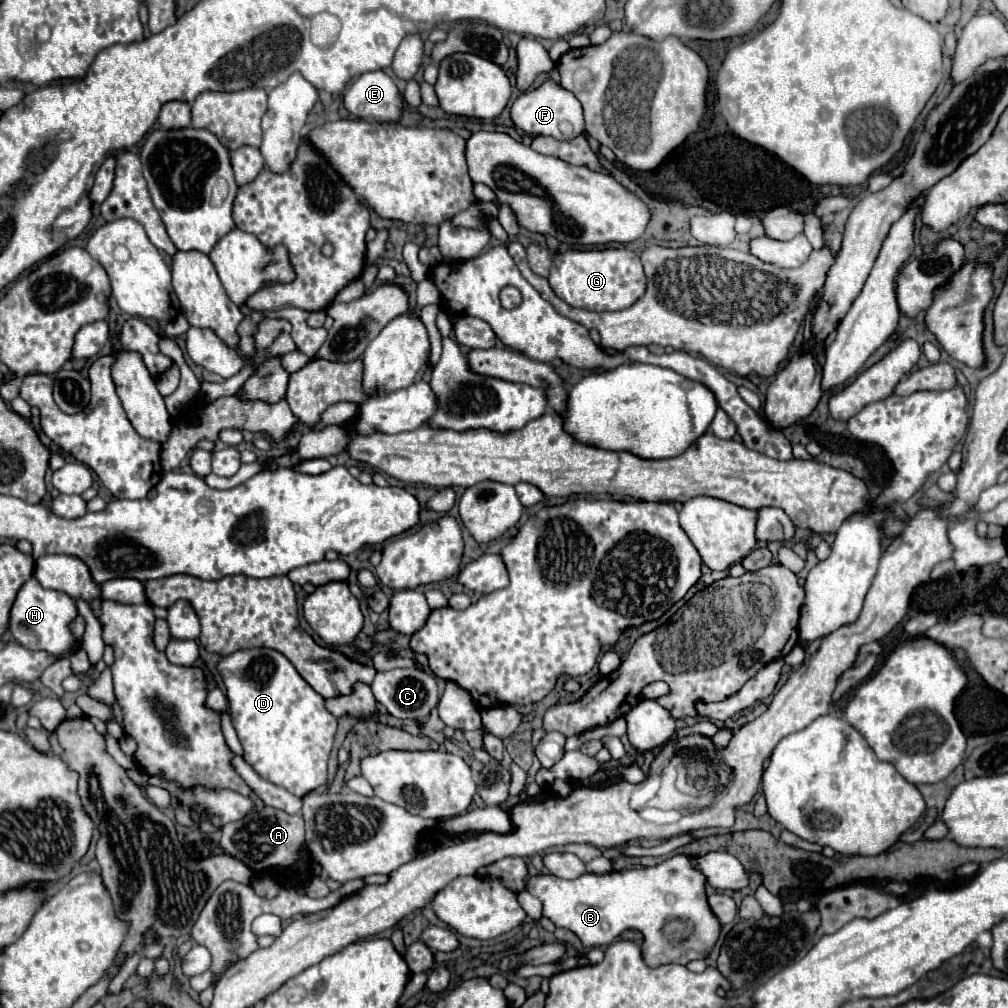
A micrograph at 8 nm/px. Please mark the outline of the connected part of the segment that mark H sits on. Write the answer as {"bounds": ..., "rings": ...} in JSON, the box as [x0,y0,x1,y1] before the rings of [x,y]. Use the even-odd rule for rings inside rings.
{"bounds":[9,578,77,654],"rings":[[[29,578],[13,602],[9,614],[9,632],[19,644],[29,650],[47,650],[51,654],[67,654],[73,644],[73,634],[69,632],[69,622],[77,616],[75,600],[63,592],[43,588],[35,578]]]}

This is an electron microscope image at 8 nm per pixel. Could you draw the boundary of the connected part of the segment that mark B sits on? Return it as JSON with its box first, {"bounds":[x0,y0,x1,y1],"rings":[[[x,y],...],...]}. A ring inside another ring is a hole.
{"bounds":[527,856,719,966],"rings":[[[673,856],[673,858],[669,858],[669,860],[665,860],[665,862],[657,864],[657,866],[651,866],[651,868],[631,868],[631,870],[607,872],[607,874],[589,874],[589,872],[587,872],[587,874],[581,874],[579,878],[575,878],[575,880],[563,880],[563,878],[557,878],[557,876],[553,876],[553,874],[537,874],[537,876],[531,876],[531,878],[527,880],[527,890],[529,890],[535,898],[541,900],[541,904],[543,904],[543,916],[549,918],[555,926],[561,926],[561,928],[567,928],[567,930],[575,932],[585,948],[609,946],[609,944],[615,940],[615,936],[619,936],[621,932],[625,932],[625,928],[627,928],[627,930],[629,930],[629,928],[631,928],[631,930],[639,930],[639,932],[645,936],[645,942],[643,942],[643,954],[645,954],[645,962],[647,962],[649,966],[659,966],[659,964],[669,964],[669,962],[675,962],[675,964],[687,964],[689,960],[705,958],[705,956],[709,954],[709,950],[713,948],[715,940],[719,938],[719,920],[713,916],[713,912],[711,912],[711,908],[709,908],[709,904],[707,904],[707,896],[705,896],[705,876],[703,876],[697,868],[691,866],[689,856]],[[673,916],[685,918],[687,924],[689,924],[689,936],[685,936],[685,944],[669,944],[669,940],[665,940],[665,936],[661,936],[661,928],[665,928],[665,920],[673,920]]]}

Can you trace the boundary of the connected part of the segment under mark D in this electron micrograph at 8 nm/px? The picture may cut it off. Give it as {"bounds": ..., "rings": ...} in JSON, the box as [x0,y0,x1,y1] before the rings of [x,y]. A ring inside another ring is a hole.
{"bounds":[217,648,337,798],"rings":[[[247,648],[227,654],[219,660],[217,670],[227,688],[231,704],[231,722],[243,746],[243,760],[267,782],[303,798],[327,782],[327,760],[337,732],[337,718],[325,708],[325,700],[295,670],[295,666],[277,650]]]}

